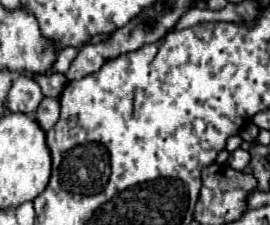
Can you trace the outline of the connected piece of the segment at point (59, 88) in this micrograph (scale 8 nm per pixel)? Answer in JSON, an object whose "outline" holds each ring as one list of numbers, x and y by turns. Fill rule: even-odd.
{"outline":[[55,73,51,77,43,77,43,75,25,75,25,77,35,79,46,97,59,97,63,92,63,87,68,83,65,75,60,73]]}

